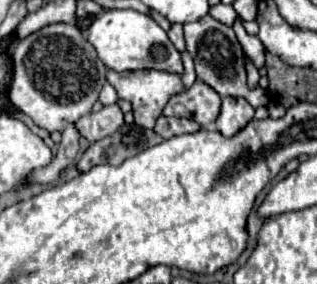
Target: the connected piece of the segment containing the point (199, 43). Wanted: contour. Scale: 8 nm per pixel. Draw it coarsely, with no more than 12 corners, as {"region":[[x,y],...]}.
{"region":[[203,16],[183,24],[197,78],[221,98],[247,88],[231,26]]}

